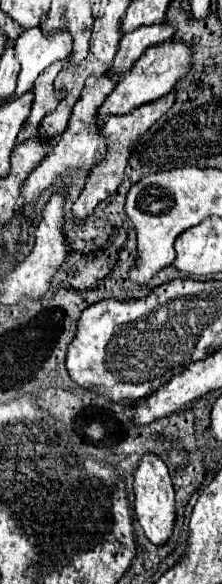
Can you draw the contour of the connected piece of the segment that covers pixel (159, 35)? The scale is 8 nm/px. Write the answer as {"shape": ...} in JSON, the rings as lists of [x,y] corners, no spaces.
{"shape":[[[152,24],[152,26],[142,26],[134,32],[124,34],[118,46],[118,54],[116,54],[112,72],[118,76],[126,74],[132,68],[132,64],[144,54],[146,48],[158,42],[170,40],[174,36],[174,30],[176,28],[172,28],[170,24]]]}

